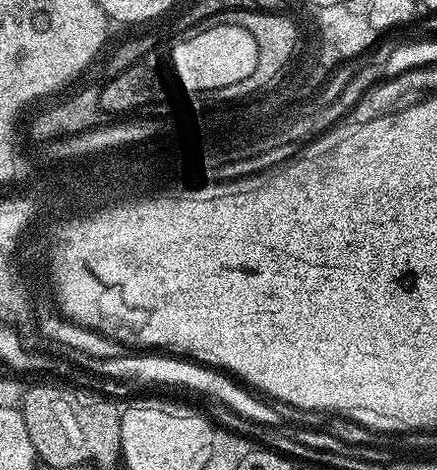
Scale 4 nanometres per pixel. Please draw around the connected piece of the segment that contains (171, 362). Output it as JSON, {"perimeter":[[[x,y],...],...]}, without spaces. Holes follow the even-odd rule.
{"perimeter":[[[133,352],[123,357],[113,358],[115,362],[125,364],[125,372],[113,374],[110,379],[115,382],[139,382],[145,384],[179,384],[189,390],[209,394],[216,403],[226,407],[241,417],[262,427],[276,427],[281,420],[280,411],[262,397],[249,391],[244,385],[235,381],[230,375],[208,365],[202,365],[187,358],[157,352]],[[255,395],[255,396],[253,396]],[[274,407],[274,408],[273,408]]]}

